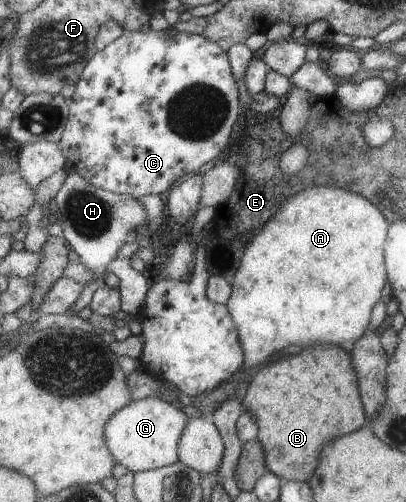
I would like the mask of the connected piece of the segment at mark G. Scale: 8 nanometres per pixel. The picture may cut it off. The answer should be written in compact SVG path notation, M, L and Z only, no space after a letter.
M162 395L135 399L108 421L105 427L107 445L117 462L135 473L173 465L179 461L179 442L188 421L179 403Z

